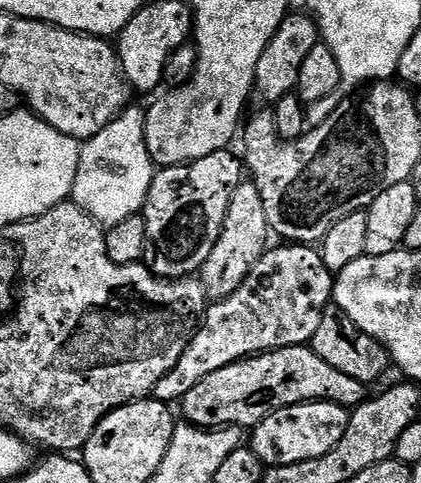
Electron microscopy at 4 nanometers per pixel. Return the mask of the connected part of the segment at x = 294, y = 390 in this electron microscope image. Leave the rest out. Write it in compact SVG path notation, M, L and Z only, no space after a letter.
M310 345L290 346L254 354L225 368L217 368L217 372L209 372L197 388L189 388L181 407L187 417L184 419L192 426L254 428L273 412L302 402L335 402L338 406L357 407L367 401L367 390L361 380L353 380L353 376L345 376L345 372L333 368L333 364L325 364Z

